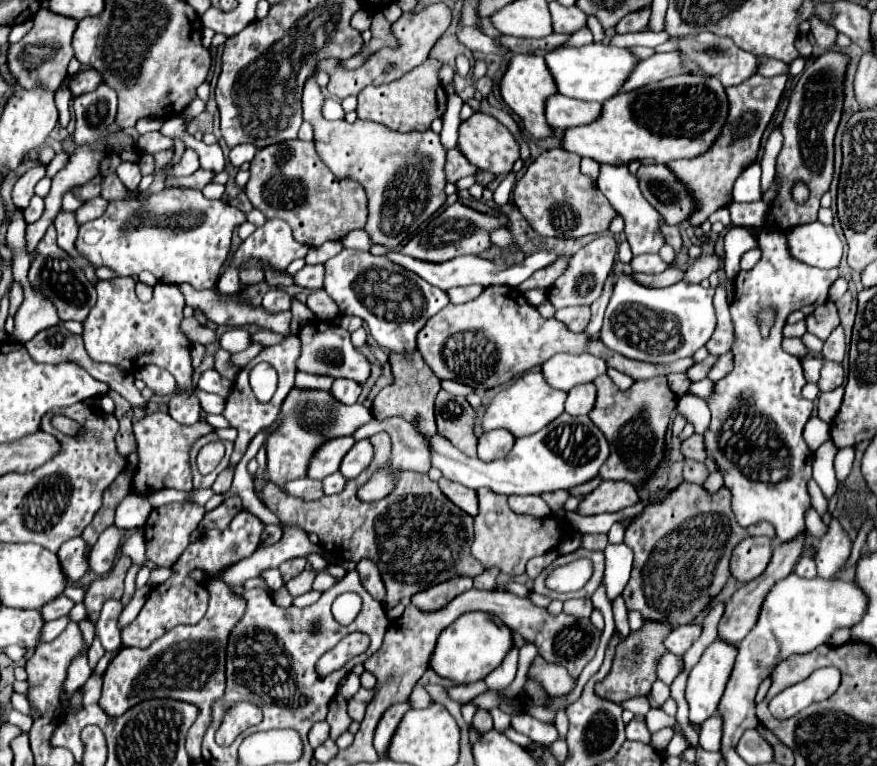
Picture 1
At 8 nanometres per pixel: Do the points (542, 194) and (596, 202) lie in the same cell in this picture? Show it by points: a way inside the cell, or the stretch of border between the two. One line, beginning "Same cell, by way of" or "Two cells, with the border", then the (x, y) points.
Same cell, by way of (568, 200)

